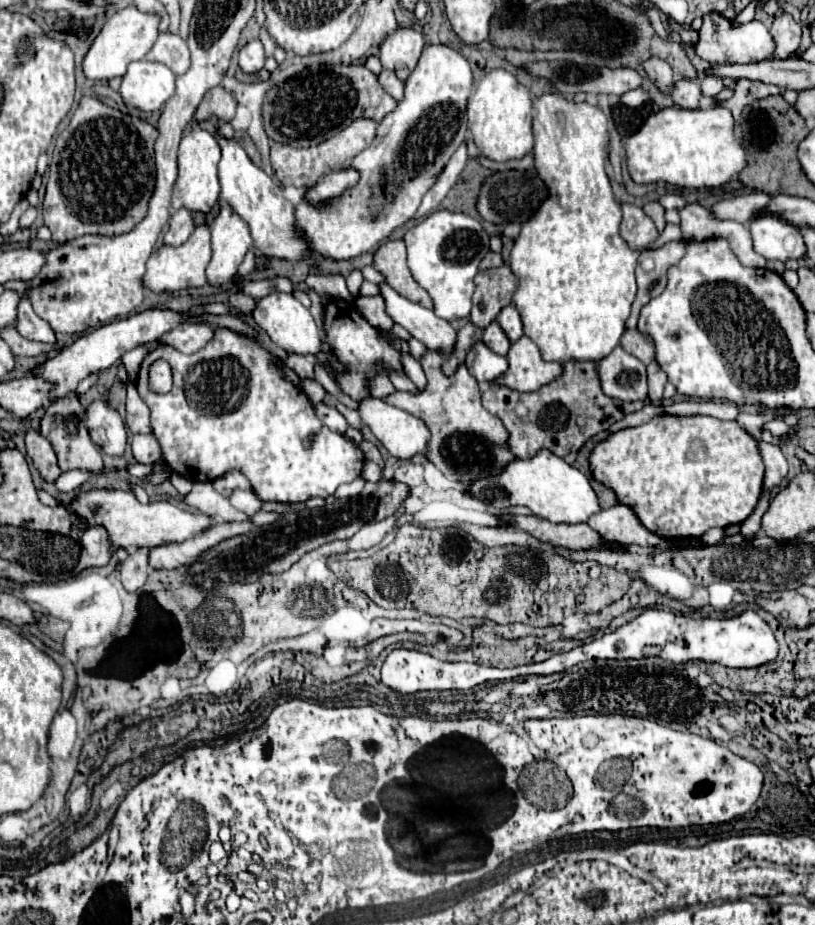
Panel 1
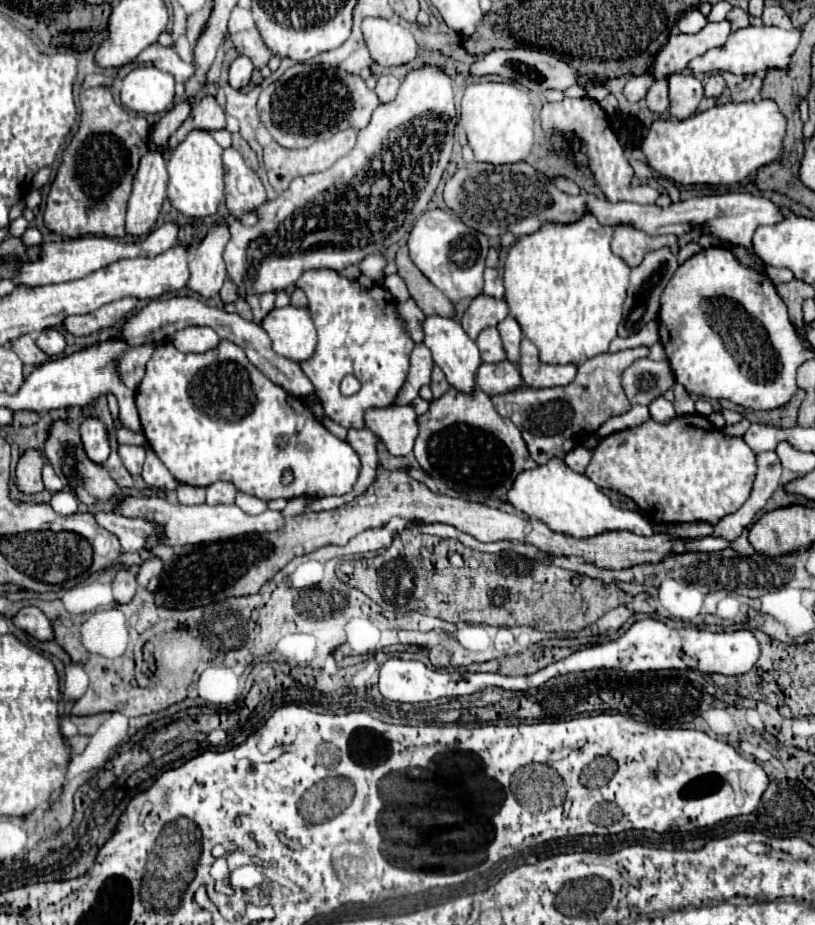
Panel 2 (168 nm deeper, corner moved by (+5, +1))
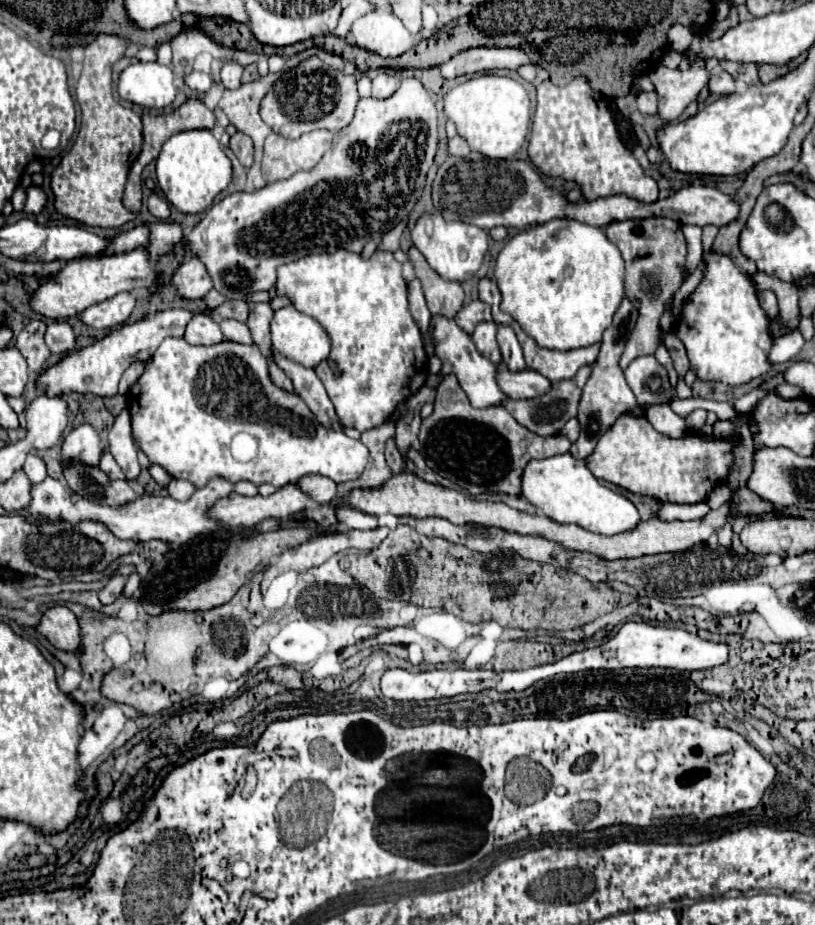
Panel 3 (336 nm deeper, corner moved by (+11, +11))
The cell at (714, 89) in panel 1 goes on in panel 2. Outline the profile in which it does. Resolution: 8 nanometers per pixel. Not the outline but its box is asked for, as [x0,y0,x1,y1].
[704,75,726,97]

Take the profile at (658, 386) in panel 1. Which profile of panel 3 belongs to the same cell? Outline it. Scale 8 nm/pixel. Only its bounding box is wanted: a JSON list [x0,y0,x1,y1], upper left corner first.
[646,405,688,439]

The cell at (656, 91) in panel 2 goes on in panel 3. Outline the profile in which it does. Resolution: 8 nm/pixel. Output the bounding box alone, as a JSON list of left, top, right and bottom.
[636,93,656,115]

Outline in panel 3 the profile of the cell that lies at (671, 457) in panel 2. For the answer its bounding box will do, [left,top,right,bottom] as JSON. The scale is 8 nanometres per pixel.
[586,413,732,503]

